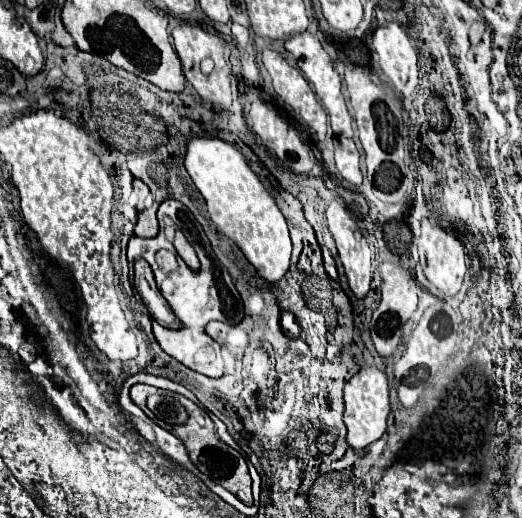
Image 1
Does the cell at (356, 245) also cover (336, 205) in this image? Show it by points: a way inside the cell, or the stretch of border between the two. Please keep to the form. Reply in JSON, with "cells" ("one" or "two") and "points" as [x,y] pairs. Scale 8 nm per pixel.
{"cells":"one","points":[[354,243]]}

